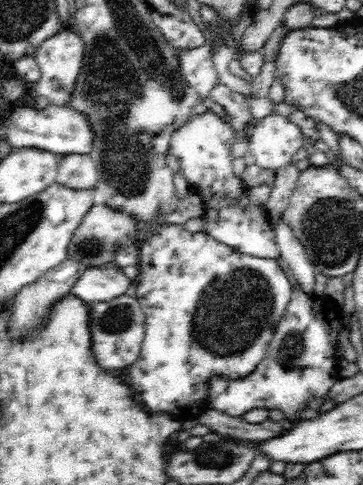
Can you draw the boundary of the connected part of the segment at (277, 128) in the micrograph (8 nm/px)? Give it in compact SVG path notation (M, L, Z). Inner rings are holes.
M273 114L258 119L249 127L249 147L255 163L274 170L293 163L292 157L303 147L305 135L287 116Z

